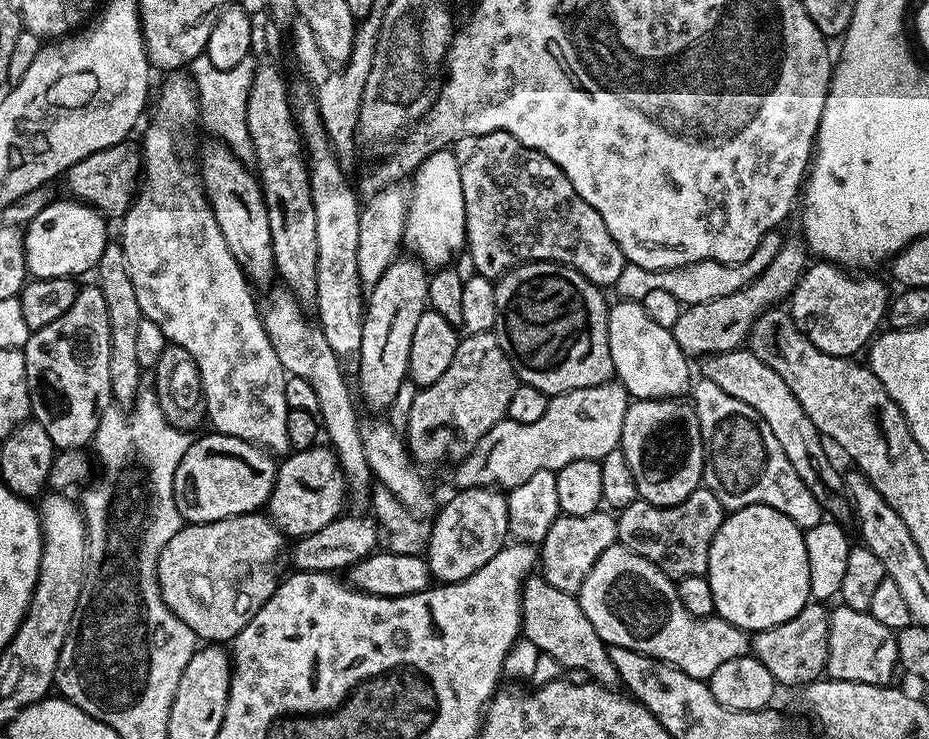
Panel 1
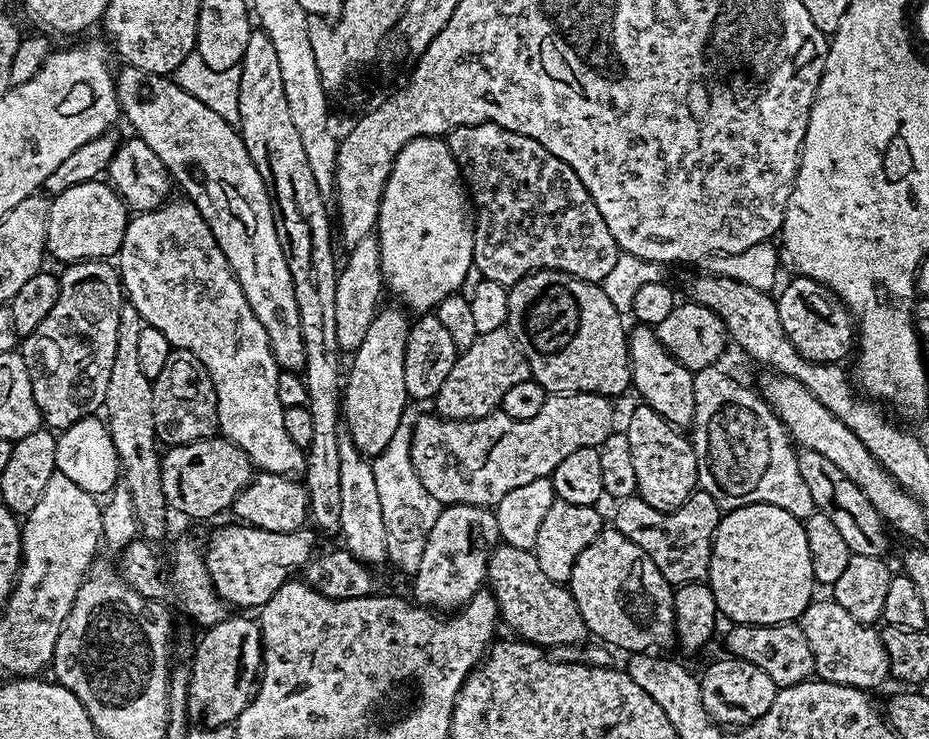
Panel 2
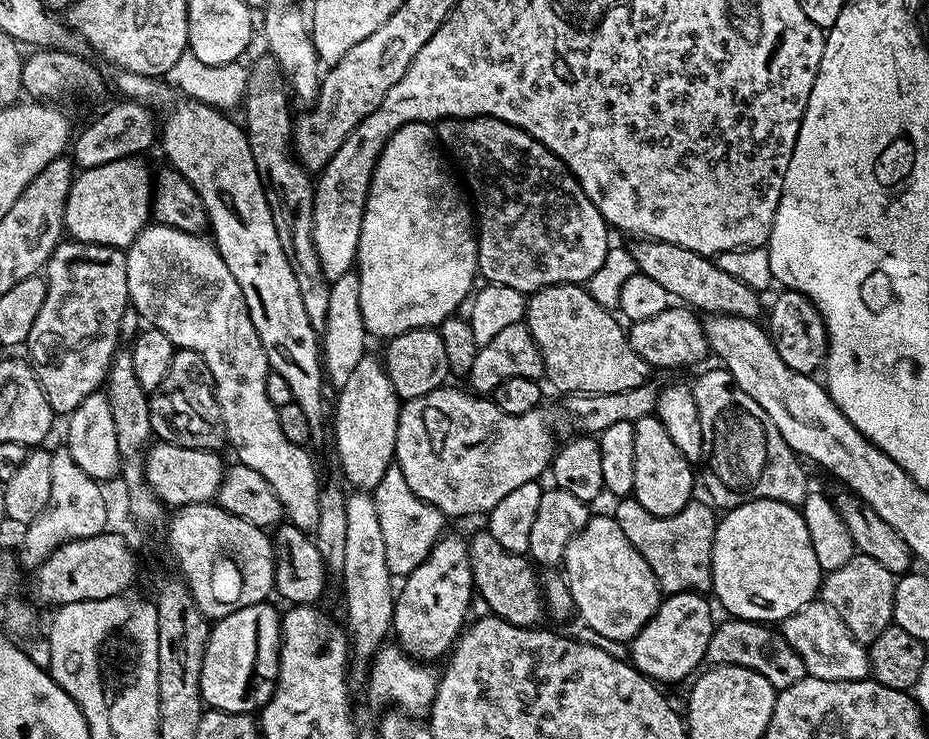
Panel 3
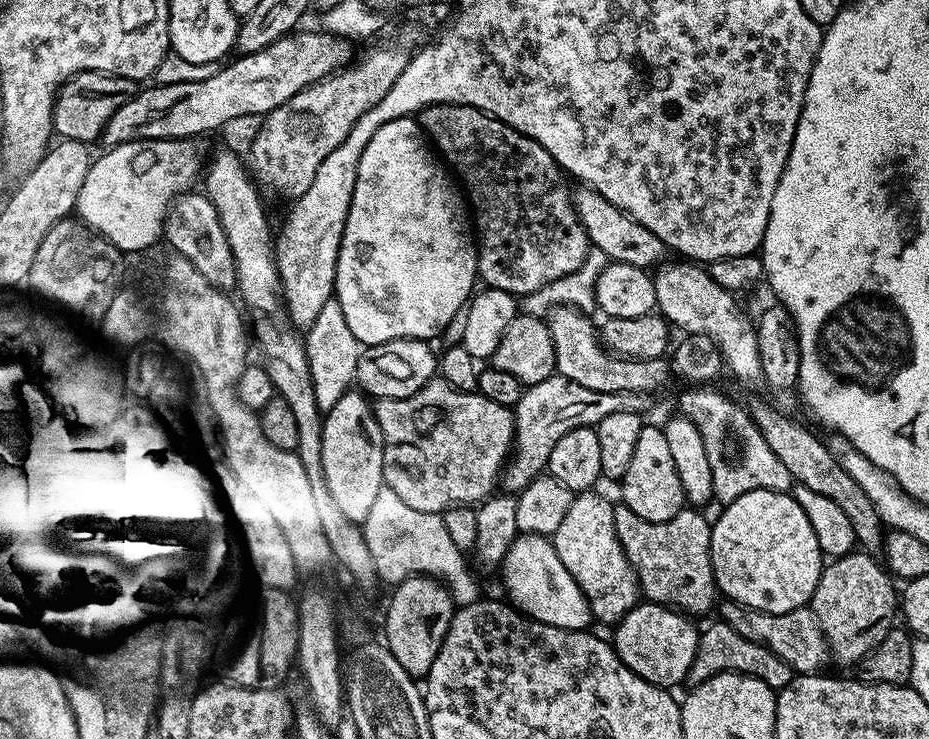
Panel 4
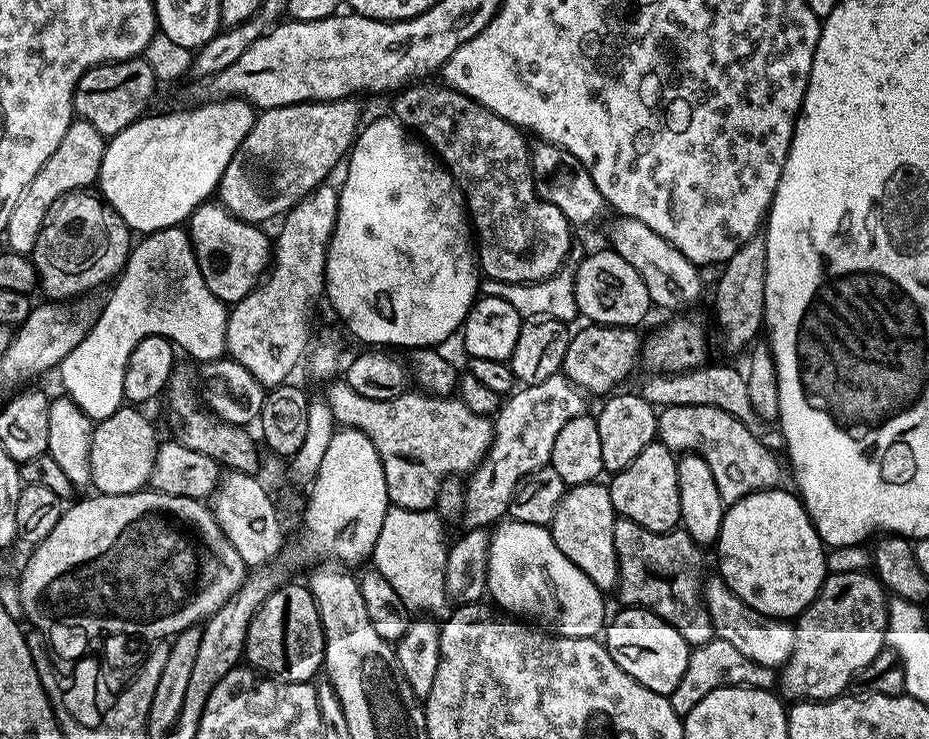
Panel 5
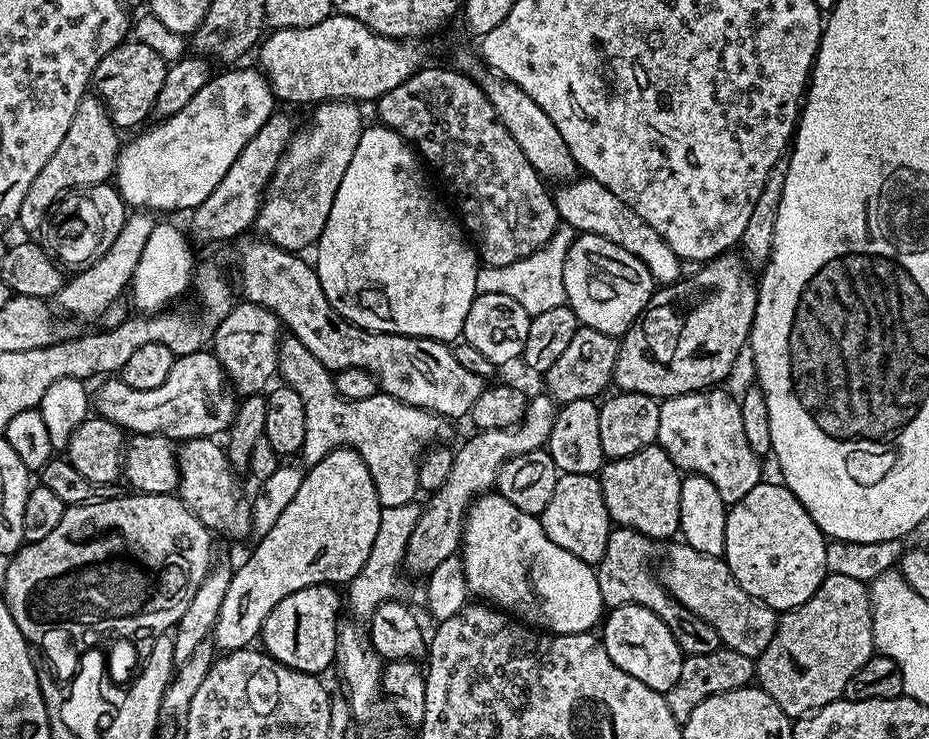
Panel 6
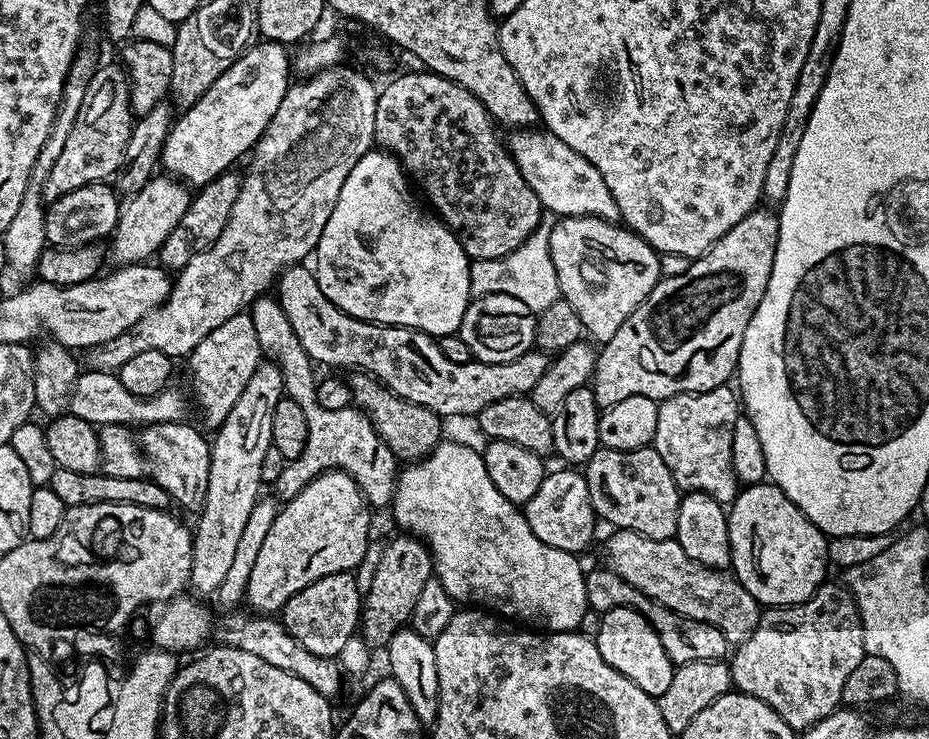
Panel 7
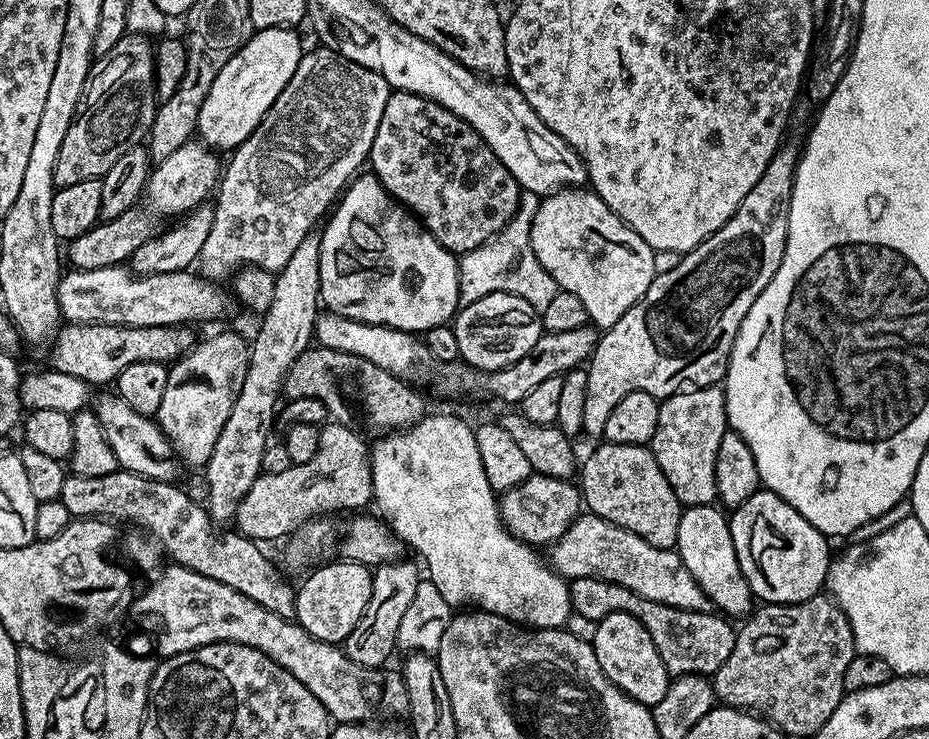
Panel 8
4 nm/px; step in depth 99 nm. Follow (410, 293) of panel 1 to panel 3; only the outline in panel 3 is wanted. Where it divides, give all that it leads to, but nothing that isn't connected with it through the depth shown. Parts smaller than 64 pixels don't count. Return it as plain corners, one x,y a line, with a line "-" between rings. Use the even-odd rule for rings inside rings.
365,354
358,366
347,379
346,385
338,389
336,400
336,421
331,421
330,432
336,435
336,456
340,459
339,471
349,485
359,486
364,490
373,490
382,480
388,467
394,464
396,454
396,435
398,434
398,418
400,417
401,399
396,395
394,386
390,386
390,378
386,374
383,363
372,354

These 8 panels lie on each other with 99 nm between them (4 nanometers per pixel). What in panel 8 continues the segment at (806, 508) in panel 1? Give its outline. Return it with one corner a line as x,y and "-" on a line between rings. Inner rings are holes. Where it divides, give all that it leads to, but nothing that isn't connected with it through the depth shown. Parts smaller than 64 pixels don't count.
692,386
661,403
658,430
654,430
650,447
662,474
666,474
666,482
674,490
674,498
684,508
717,503
714,464
718,462
718,445
729,430
723,387

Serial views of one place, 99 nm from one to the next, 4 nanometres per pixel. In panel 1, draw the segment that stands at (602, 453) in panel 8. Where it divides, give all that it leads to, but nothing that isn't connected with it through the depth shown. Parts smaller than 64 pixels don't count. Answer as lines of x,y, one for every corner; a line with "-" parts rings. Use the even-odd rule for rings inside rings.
633,399
626,410
626,422
622,422
619,451
624,452
626,462
630,462
639,499
654,506
674,506
690,498
693,490
701,487
704,479
704,443
698,416
691,403
683,399

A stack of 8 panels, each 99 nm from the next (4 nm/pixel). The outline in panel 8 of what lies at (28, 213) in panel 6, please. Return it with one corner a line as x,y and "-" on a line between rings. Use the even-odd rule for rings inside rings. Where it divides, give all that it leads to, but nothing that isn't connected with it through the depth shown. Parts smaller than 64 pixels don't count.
125,34
91,73
80,108
70,122
70,130
66,130
62,150
58,150
58,162
54,166
56,188
104,177
126,150
137,147
147,137
157,107
153,41
146,36

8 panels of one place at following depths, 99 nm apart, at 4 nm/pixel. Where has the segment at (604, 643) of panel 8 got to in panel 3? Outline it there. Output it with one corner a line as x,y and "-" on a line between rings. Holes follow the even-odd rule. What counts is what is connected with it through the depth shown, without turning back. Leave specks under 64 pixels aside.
698,592
665,595
650,622
646,622
646,626
642,626
642,630
638,630
638,634
630,641
632,667
661,685
672,684
675,680
687,681
705,663
706,646
710,646
714,619
713,605
710,600
708,605
708,600
707,595

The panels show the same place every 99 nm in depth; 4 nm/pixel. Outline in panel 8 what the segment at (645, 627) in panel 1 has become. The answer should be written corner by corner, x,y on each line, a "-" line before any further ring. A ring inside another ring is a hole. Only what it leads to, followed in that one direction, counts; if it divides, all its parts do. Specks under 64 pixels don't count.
533,475
516,488
503,493
498,500
500,517
508,533
533,546
551,545
582,512
582,493
572,480
559,480
549,476

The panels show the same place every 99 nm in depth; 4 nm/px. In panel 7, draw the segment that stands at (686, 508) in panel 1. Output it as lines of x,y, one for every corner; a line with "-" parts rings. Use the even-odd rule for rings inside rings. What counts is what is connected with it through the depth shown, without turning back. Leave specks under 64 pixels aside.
599,567
593,572
589,571
584,577
586,598
591,611
603,614
612,608
632,608
638,614
642,614
650,622
650,626
654,626
658,639
662,641
662,647
671,658
673,665
702,662
703,660
722,660
729,655
730,645
720,628
710,626
706,622
698,622
694,618
686,618
682,614
654,602
649,596
642,594
642,590
634,590
634,586
630,586
630,582
626,582
621,576
614,574
611,568

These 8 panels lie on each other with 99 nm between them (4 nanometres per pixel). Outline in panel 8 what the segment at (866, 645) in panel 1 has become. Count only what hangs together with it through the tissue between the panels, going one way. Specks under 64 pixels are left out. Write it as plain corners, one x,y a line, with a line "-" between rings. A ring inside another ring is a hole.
581,514
558,538
550,548
552,551
551,567
569,581
578,578
598,578
608,580
618,586
626,586
634,594
642,598
650,598
650,602
662,602
671,608
709,611
710,601
707,594
694,582
694,574
686,570
679,552
670,548
650,546
638,534
626,530
622,526
614,526
600,516

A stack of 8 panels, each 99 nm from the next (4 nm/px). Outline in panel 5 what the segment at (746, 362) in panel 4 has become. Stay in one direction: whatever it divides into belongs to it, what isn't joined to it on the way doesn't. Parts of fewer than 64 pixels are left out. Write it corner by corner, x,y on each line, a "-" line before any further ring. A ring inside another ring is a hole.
619,217
616,220
610,230
609,245
614,252
625,258
630,266
638,270
639,276
646,283
646,290
653,305
657,309
684,307
680,309
688,310
688,307
699,298
701,288
704,288
699,267
644,222
628,217

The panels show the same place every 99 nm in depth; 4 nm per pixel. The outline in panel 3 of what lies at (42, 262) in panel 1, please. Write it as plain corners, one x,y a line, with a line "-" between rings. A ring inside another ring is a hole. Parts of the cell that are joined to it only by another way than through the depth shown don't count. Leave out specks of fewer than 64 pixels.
129,158
106,162
106,166
83,169
73,179
64,211
64,231
71,239
125,250
132,245
136,235
149,223
152,210
154,176
142,161

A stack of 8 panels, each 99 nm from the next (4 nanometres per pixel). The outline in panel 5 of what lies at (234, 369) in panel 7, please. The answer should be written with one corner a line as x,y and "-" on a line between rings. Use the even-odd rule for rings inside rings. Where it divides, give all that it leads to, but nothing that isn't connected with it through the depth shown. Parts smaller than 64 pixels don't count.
328,182
321,184
311,196
299,200
286,213
280,233
274,236
274,267
254,291
231,305
228,313
227,355
246,366
268,390
285,383
310,348
308,323
312,320
312,307
326,292
324,275
328,243
332,240
340,201
339,191
330,185

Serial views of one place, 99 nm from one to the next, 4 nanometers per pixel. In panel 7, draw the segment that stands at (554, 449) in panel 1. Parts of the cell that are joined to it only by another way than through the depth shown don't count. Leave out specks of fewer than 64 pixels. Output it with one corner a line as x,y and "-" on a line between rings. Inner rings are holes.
265,294
257,297
250,306
250,315
254,322
254,330
258,330
258,346
261,353
268,357
271,363
276,364
278,370
282,370
282,382
287,399
298,402
298,406
302,406
306,414
306,450
302,450
298,458
287,461
285,469
274,484
274,490
277,492
275,495
281,501
287,502
294,499
323,472
339,470
354,478
354,482
362,490
364,499
373,509
387,509
396,493
398,475
398,461
390,446
386,446
386,442
374,430
370,418
361,409
349,406
342,410
325,410
318,406
318,376
312,373
314,361
306,354
306,350
302,350
302,342
298,342
298,334
294,334
294,326
290,326
290,318
286,318
286,310
282,310
275,295

